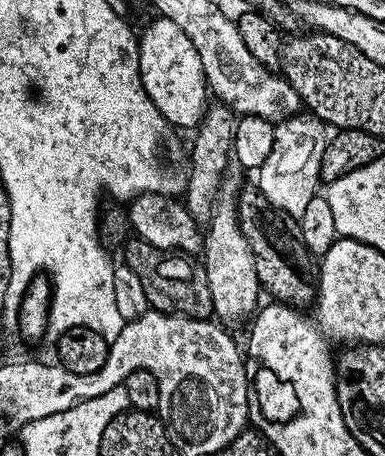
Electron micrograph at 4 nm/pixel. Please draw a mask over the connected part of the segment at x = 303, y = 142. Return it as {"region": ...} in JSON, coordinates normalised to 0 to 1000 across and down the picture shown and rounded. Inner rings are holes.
{"region":[[[761,254],[738,261],[717,276],[712,325],[701,325],[701,342],[691,342],[691,360],[670,375],[675,401],[670,414],[686,436],[730,469],[777,480],[784,465],[805,450],[805,439],[826,432],[834,414],[831,362],[836,333],[857,300],[857,285],[844,270],[818,254]]]}

